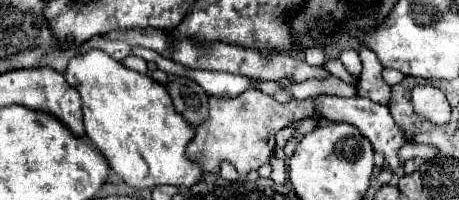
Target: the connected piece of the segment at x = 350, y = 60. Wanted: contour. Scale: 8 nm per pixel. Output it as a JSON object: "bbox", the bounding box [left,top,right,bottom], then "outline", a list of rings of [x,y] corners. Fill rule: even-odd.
{"bbox":[340,49,362,77],"outline":[[[348,49],[348,51],[342,51],[342,55],[340,55],[340,61],[344,63],[344,67],[347,71],[358,77],[362,71],[362,61],[360,61],[360,57],[358,57],[358,51],[354,51],[354,49]]]}

